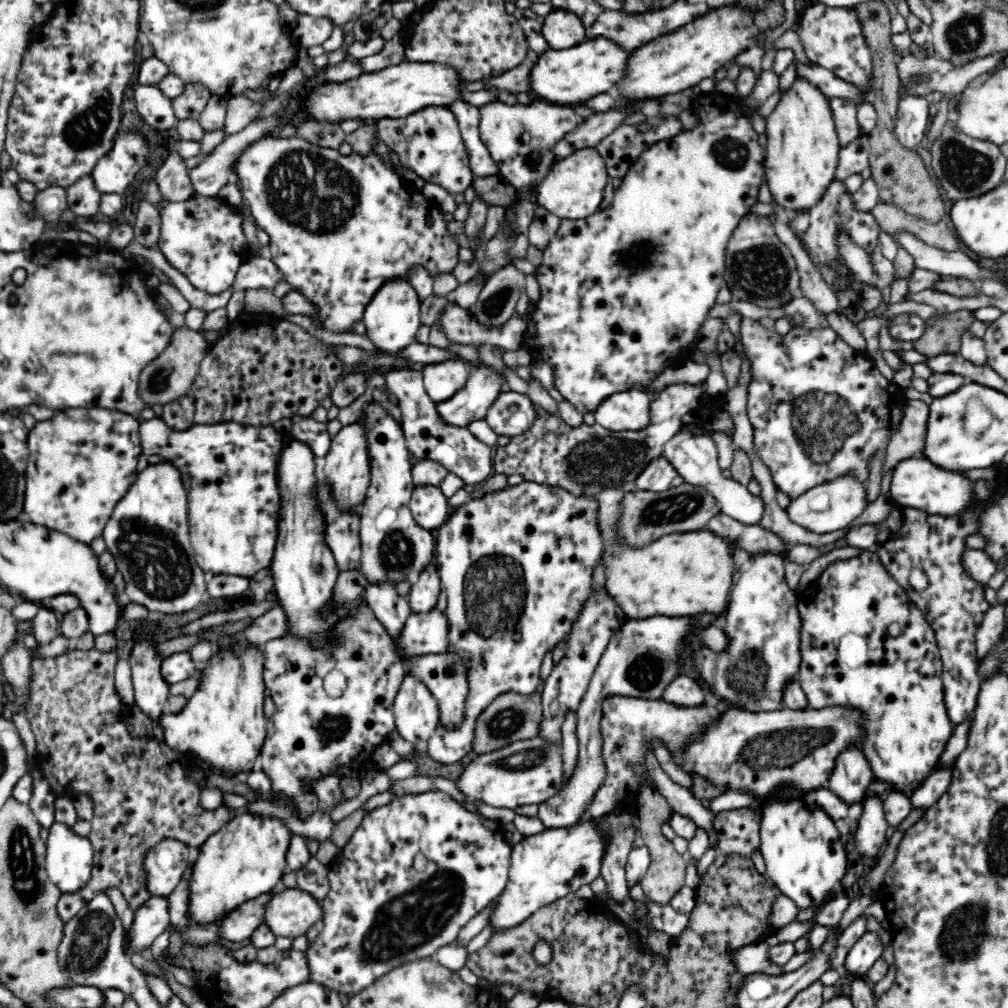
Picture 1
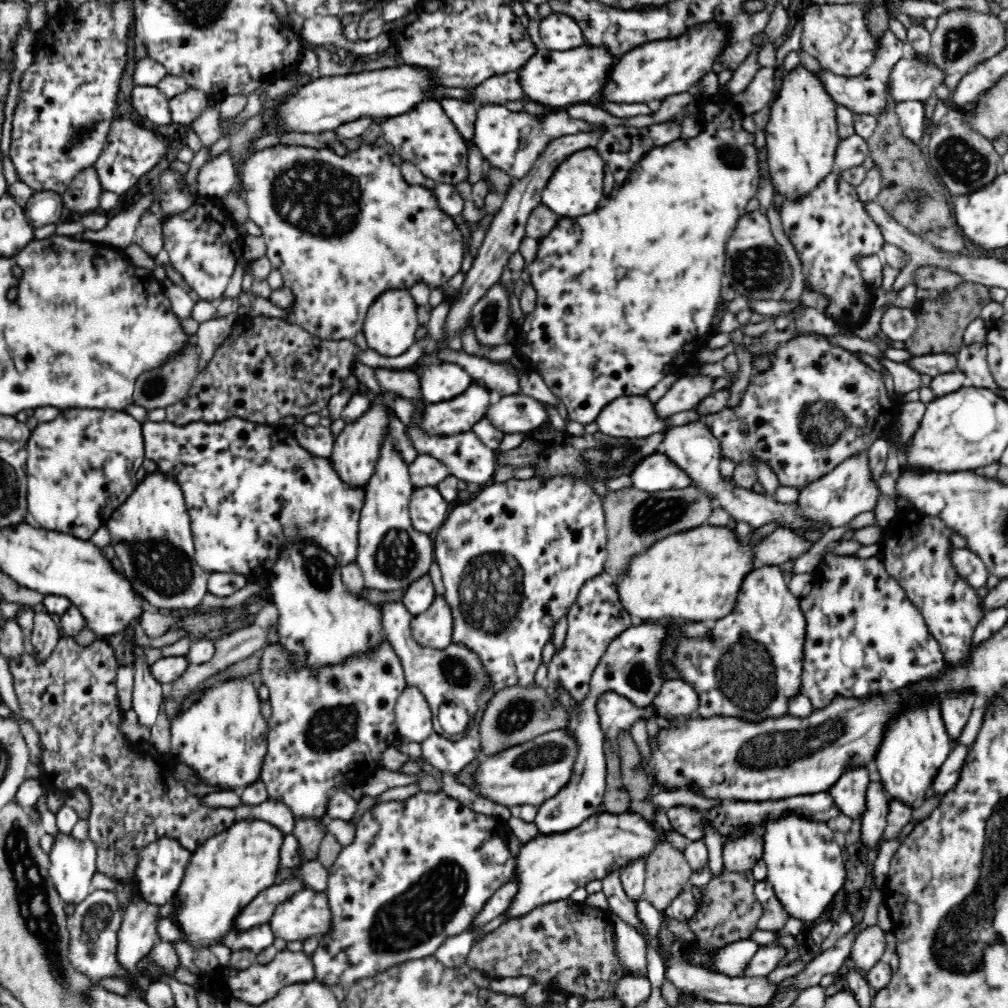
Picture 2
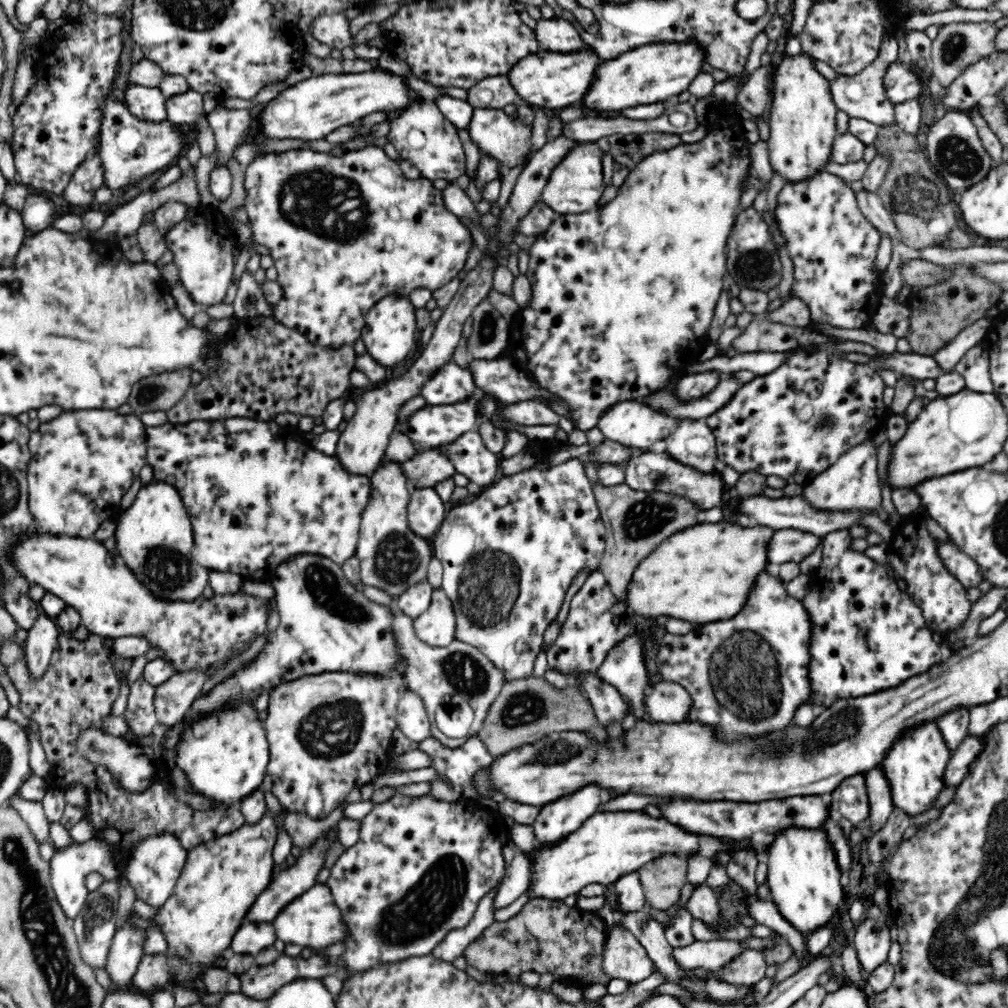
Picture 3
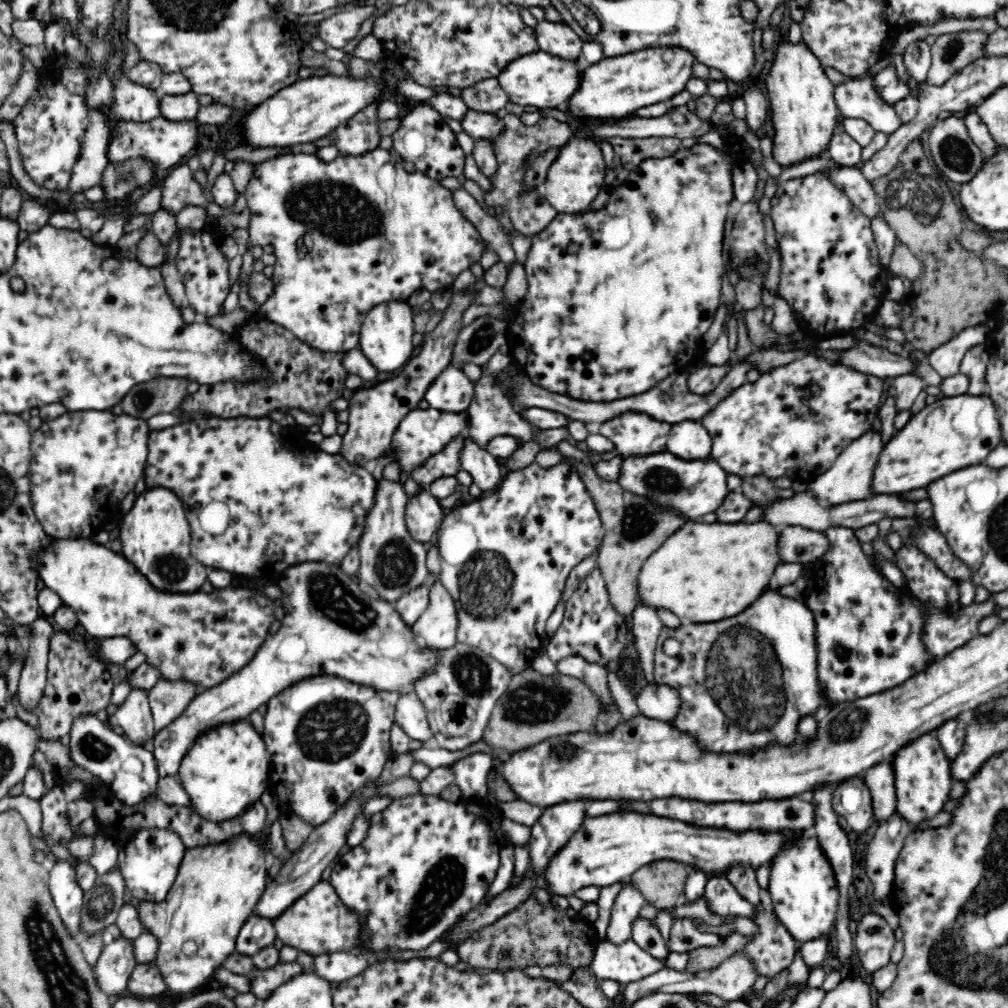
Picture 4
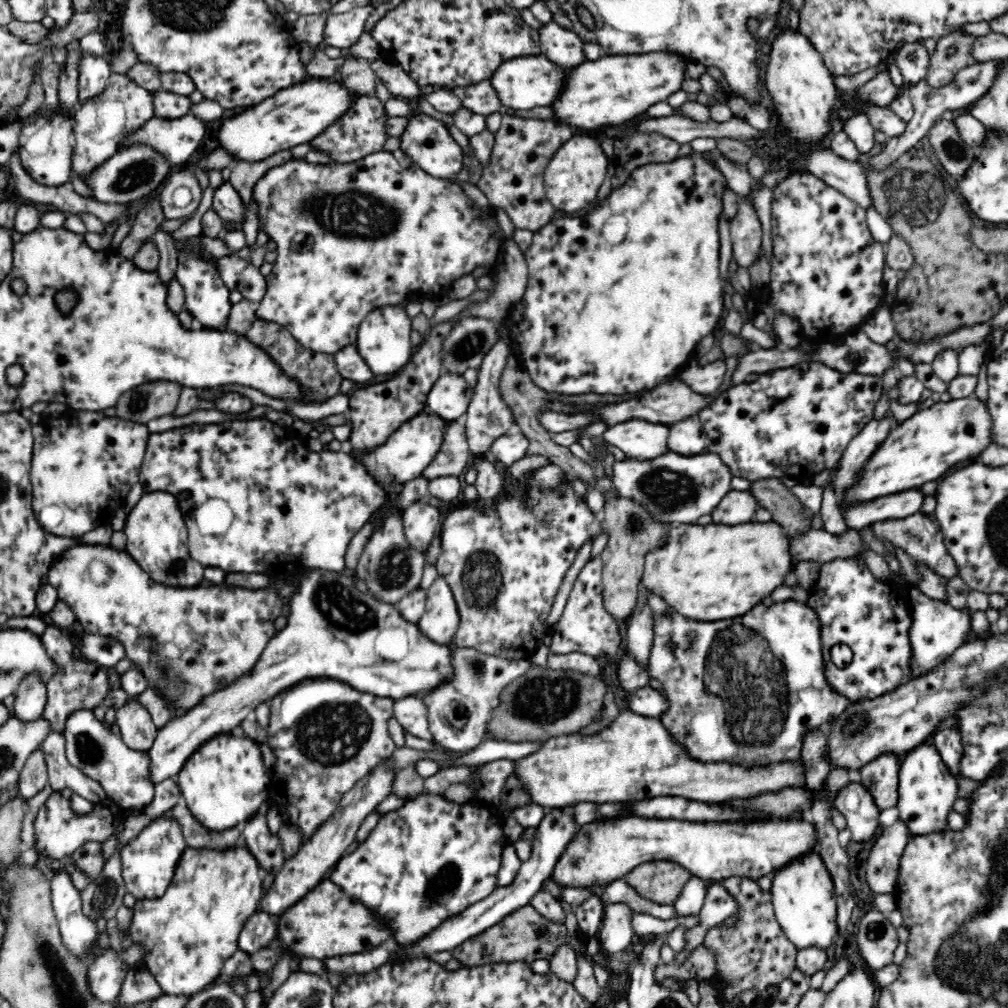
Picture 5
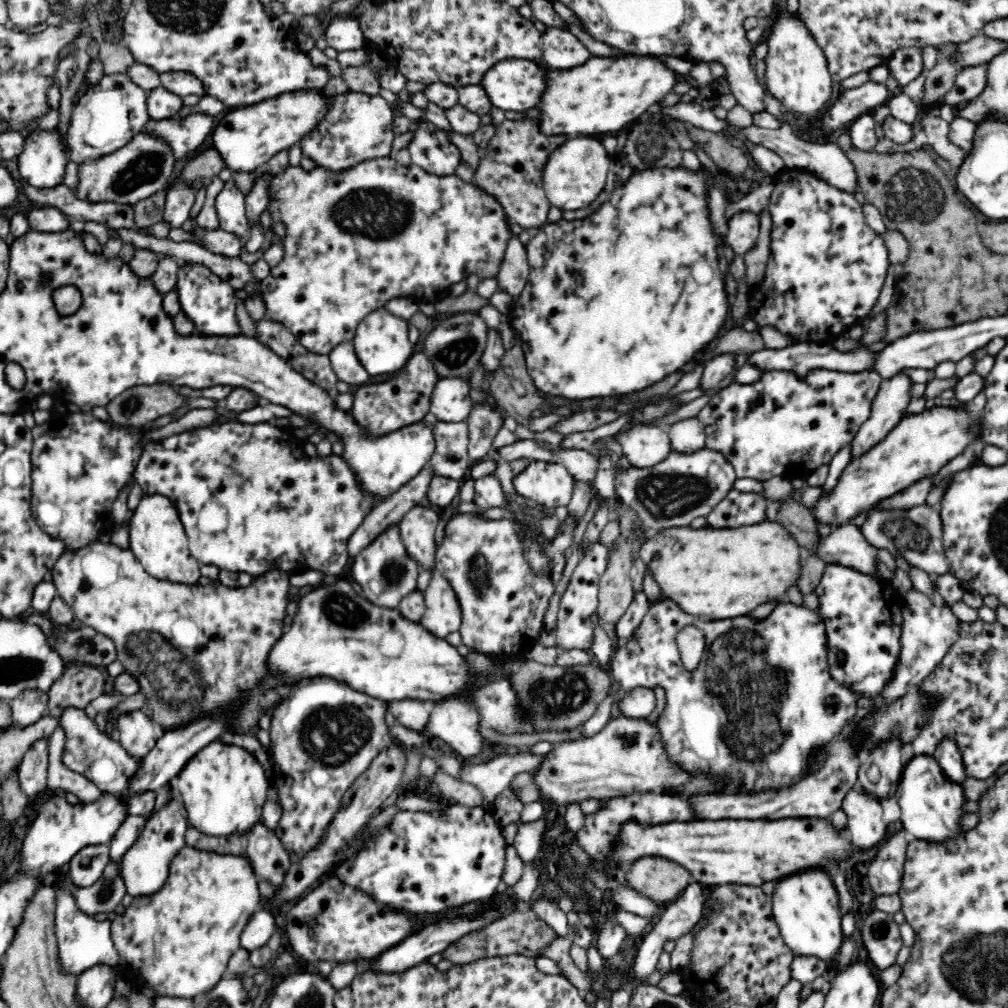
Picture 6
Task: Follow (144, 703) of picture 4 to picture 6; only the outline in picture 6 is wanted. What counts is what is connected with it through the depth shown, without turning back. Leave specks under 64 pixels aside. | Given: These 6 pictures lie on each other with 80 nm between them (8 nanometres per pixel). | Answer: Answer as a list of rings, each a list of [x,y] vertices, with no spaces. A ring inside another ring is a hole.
[[[133,710],[119,716],[115,727],[118,731],[118,743],[128,756],[142,760],[162,736],[162,731],[155,728],[154,721],[144,710]]]

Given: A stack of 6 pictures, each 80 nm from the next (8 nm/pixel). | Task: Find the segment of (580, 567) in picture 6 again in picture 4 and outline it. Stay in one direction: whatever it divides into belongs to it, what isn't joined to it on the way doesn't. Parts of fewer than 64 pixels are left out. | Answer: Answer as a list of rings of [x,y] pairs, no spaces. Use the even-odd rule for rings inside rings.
[[[599,568],[590,571],[574,590],[565,604],[565,613],[560,626],[548,638],[544,647],[553,663],[567,657],[580,656],[590,663],[606,667],[610,660],[623,660],[626,648],[632,650],[632,629],[625,629],[624,616],[614,611]]]

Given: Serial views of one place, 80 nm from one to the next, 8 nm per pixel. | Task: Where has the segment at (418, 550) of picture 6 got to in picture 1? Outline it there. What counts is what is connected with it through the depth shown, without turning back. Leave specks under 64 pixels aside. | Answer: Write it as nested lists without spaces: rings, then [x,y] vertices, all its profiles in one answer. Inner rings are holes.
[[[424,485],[412,491],[409,509],[420,528],[435,533],[449,518],[451,503],[439,486]]]

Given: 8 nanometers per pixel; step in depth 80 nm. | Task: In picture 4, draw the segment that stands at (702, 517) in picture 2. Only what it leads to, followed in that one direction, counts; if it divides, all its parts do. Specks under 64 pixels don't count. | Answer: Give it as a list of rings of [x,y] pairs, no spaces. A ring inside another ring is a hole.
[[[532,438],[515,452],[512,459],[506,461],[506,466],[510,471],[517,471],[533,462],[538,452],[546,449],[556,448],[561,455],[560,463],[566,463],[568,467],[574,467],[574,471],[580,475],[584,481],[586,490],[590,493],[599,511],[601,522],[605,529],[605,536],[600,547],[598,556],[599,570],[602,573],[603,580],[609,595],[614,611],[619,615],[630,615],[634,608],[640,604],[638,593],[638,577],[644,562],[666,541],[672,534],[676,533],[684,523],[687,522],[680,515],[676,515],[670,509],[658,507],[646,497],[632,494],[616,481],[607,481],[602,479],[595,471],[590,462],[582,462],[580,459],[561,453],[557,445],[541,446],[541,444]]]

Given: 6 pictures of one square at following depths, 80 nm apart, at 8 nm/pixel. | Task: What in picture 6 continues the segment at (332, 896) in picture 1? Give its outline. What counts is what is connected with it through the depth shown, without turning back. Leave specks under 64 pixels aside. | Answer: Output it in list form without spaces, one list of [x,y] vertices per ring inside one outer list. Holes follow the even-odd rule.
[[[452,802],[448,804],[445,817],[436,817],[436,815],[424,811],[400,811],[385,828],[377,830],[377,833],[371,838],[365,849],[362,849],[353,859],[342,862],[335,876],[342,882],[367,892],[372,898],[383,902],[383,904],[391,904],[395,908],[401,908],[402,910],[407,910],[407,912],[413,912],[413,914],[422,912],[421,918],[436,918],[436,913],[432,912],[446,912],[446,910],[452,910],[456,906],[468,904],[468,902],[490,898],[492,894],[504,886],[503,874],[506,868],[506,849],[508,845],[503,837],[500,826],[492,820],[492,817],[486,810],[482,810],[482,808],[468,807]]]

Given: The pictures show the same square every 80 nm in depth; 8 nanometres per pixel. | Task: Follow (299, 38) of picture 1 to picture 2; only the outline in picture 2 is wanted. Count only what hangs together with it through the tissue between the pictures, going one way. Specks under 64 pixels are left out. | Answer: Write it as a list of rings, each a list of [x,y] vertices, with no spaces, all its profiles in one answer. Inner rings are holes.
[[[316,15],[307,18],[299,32],[303,42],[333,45],[337,50],[349,50],[352,43],[344,35],[340,16]]]

